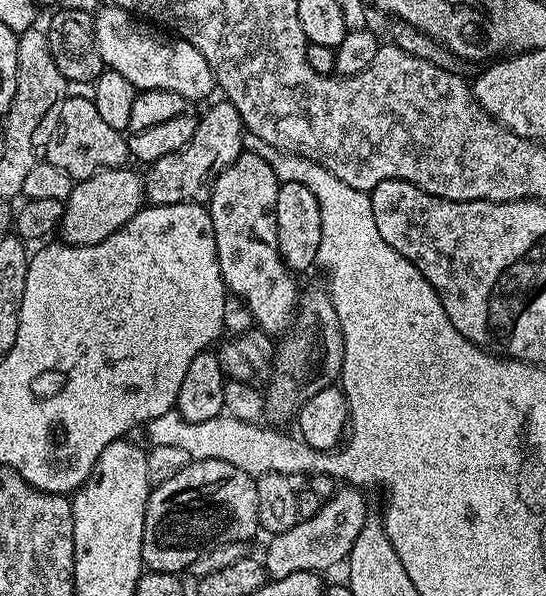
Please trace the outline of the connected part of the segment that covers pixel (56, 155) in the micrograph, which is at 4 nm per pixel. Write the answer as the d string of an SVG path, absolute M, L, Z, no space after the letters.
M67 96L58 108L57 119L46 156L46 161L51 162L53 168L61 168L61 172L68 174L72 180L78 180L102 170L128 165L126 137L120 131L109 128L109 124L105 124L105 119L97 113L94 101Z

